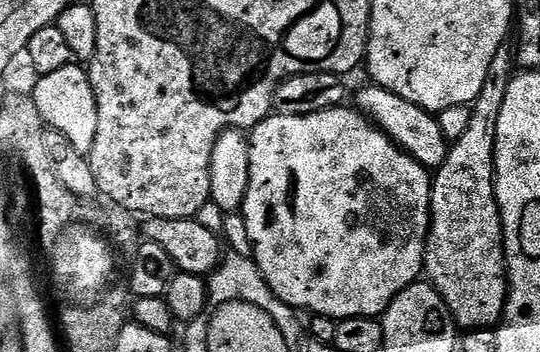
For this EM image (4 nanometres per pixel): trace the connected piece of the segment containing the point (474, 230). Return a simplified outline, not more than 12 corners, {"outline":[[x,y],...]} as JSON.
{"outline":[[503,46],[430,185],[424,272],[462,330],[506,311]]}

